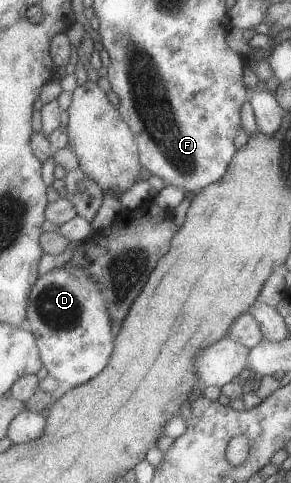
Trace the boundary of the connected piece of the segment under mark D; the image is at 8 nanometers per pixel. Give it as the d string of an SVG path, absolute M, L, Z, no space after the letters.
M66 263L60 269L41 275L31 287L26 308L25 327L33 335L42 367L56 381L66 381L72 387L86 383L96 377L107 366L109 353L114 345L109 320L102 295L92 278L82 269Z

